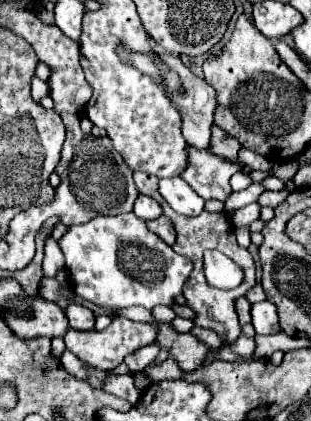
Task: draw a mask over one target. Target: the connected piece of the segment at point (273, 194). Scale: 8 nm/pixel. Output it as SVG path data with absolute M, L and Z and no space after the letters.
M286 190L278 191L265 191L258 198L258 204L261 207L271 206L272 208L277 207L279 204L285 201L289 192Z

